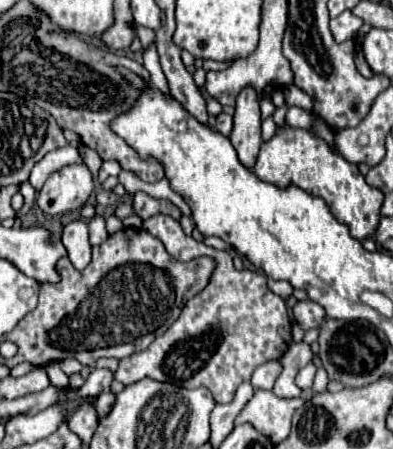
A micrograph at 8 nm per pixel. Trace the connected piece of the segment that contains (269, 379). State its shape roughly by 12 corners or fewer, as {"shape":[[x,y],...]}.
{"shape":[[268,361],[254,371],[254,389],[272,389],[280,363]]}

